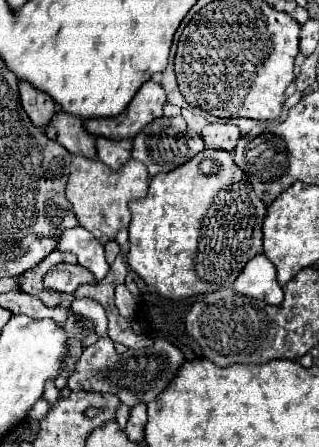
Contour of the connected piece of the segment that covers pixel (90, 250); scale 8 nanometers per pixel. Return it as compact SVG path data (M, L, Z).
M81 226L65 230L61 234L57 250L73 252L77 256L77 262L93 274L95 282L101 282L109 272L109 264L103 254L103 244L93 234L89 234L89 230L83 230Z

